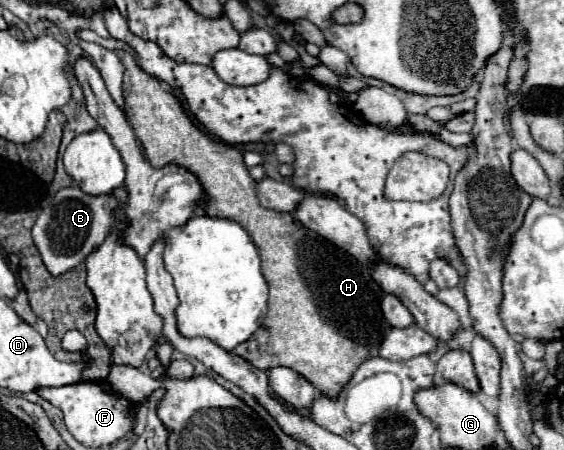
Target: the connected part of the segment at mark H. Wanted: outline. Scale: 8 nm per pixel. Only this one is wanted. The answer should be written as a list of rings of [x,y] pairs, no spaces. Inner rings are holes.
[[[117,49],[117,57],[125,67],[123,111],[133,125],[149,163],[153,167],[177,163],[193,171],[207,193],[207,215],[241,223],[261,253],[261,271],[269,283],[269,313],[257,333],[253,333],[253,337],[245,343],[237,345],[231,353],[247,359],[261,371],[275,369],[277,365],[289,367],[301,373],[301,377],[305,377],[323,395],[337,399],[341,387],[351,381],[357,367],[379,351],[387,329],[381,313],[383,291],[371,279],[369,267],[317,233],[307,231],[297,243],[301,271],[297,273],[293,237],[297,237],[299,223],[291,217],[291,213],[279,213],[259,205],[255,181],[249,177],[249,171],[243,163],[243,153],[233,145],[215,141],[201,131],[183,111],[177,97],[165,91],[159,79],[147,75],[135,63],[131,53]]]

